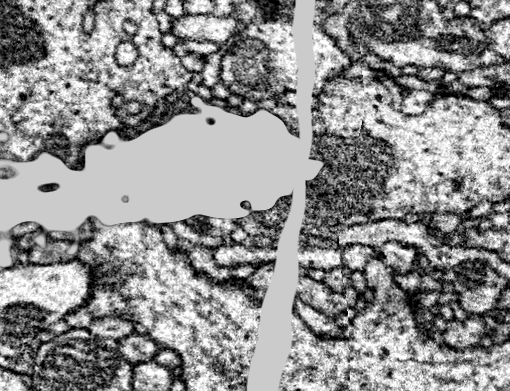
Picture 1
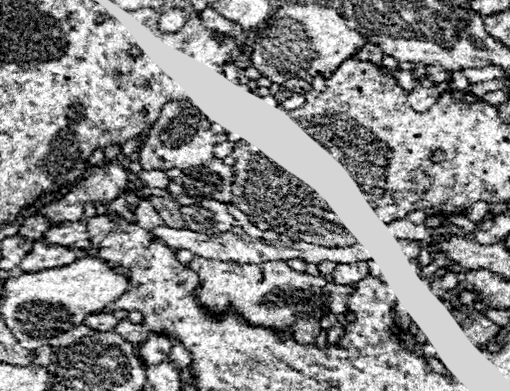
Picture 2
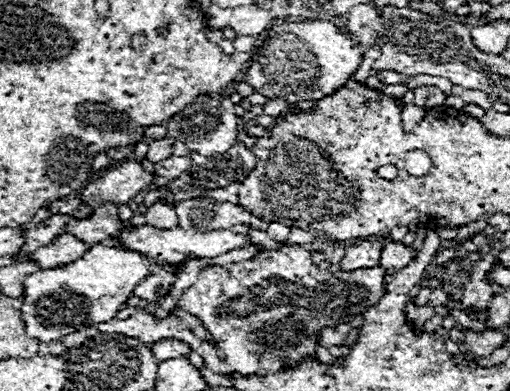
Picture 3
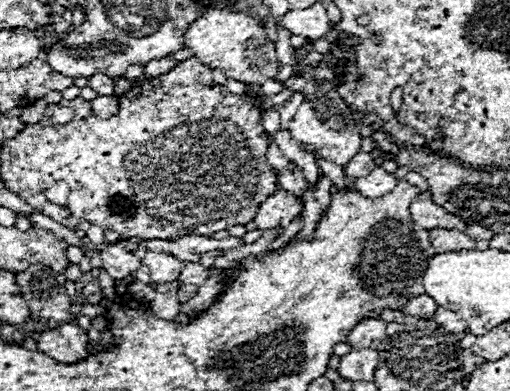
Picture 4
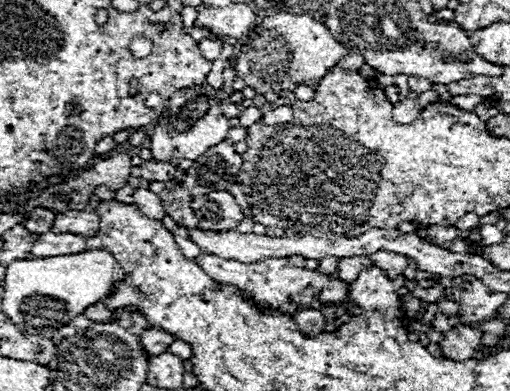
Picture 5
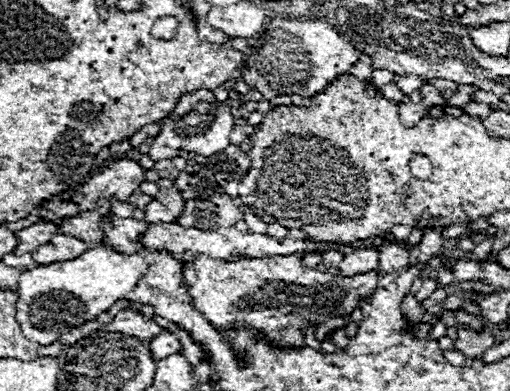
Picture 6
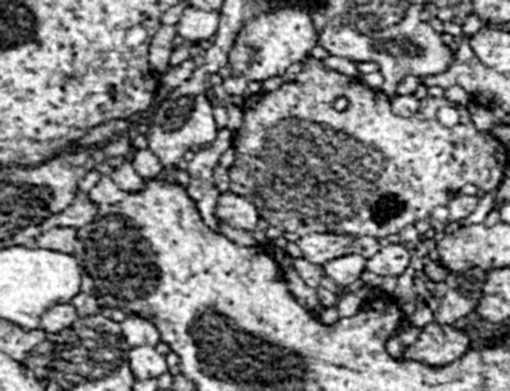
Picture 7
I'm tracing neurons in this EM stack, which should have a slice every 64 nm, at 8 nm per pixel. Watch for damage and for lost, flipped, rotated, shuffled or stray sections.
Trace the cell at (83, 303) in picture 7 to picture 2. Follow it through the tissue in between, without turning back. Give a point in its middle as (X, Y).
(104, 322)

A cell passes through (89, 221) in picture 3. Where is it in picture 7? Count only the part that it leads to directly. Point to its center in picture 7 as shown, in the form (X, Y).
(83, 211)

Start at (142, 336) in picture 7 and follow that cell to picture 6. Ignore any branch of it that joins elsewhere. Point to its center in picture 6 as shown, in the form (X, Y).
(167, 345)

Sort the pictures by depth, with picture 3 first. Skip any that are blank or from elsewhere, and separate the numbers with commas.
3, 6, 2, 5, 1, 4, 7

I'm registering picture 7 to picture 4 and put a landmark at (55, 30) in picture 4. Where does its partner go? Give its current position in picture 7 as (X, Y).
(454, 30)

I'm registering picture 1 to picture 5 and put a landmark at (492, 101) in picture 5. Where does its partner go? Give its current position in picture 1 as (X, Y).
(506, 93)

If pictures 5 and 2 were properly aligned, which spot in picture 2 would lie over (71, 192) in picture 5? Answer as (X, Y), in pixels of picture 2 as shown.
(62, 201)

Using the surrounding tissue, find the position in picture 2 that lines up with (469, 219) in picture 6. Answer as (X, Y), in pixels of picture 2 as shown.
(483, 206)

